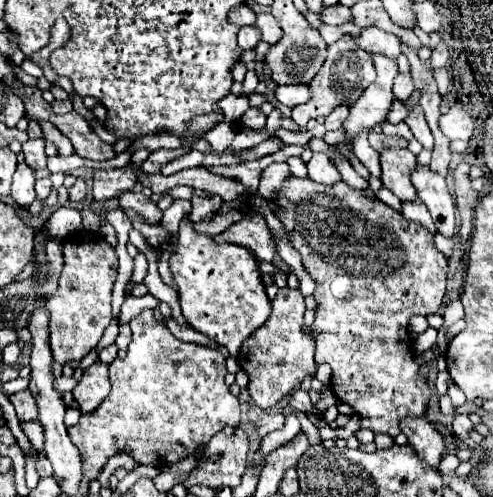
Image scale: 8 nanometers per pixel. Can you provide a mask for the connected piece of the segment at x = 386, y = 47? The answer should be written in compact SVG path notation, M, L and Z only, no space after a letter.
M362 29L358 37L352 37L360 49L366 53L380 53L386 57L398 57L400 55L400 41L396 35L386 33L382 29Z

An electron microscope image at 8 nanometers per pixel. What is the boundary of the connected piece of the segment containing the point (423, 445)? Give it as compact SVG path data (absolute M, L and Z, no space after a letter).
M404 417L404 421L400 421L400 429L408 437L408 443L416 449L418 457L436 469L446 449L436 427L426 417Z

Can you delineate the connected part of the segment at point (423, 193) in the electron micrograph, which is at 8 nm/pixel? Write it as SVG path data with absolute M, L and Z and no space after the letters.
M416 165L412 171L412 185L418 191L420 201L428 207L436 229L444 233L446 237L454 237L458 231L456 225L456 205L454 197L448 191L446 179L434 171L430 171L430 165Z

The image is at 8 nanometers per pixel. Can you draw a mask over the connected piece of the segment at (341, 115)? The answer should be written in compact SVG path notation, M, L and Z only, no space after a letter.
M344 103L344 105L336 107L336 109L326 117L326 121L324 121L326 131L336 131L336 129L340 129L346 117L348 117L348 105Z

